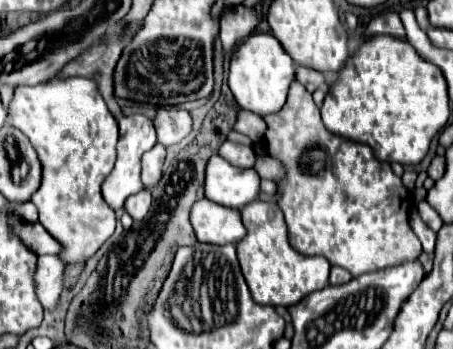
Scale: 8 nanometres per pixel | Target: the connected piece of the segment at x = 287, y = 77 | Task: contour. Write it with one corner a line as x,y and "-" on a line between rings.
251,34
243,44
239,44
231,56
229,66
229,88
243,110
267,116
279,112
287,100
289,84
295,80
295,64
291,56
283,50
273,34

